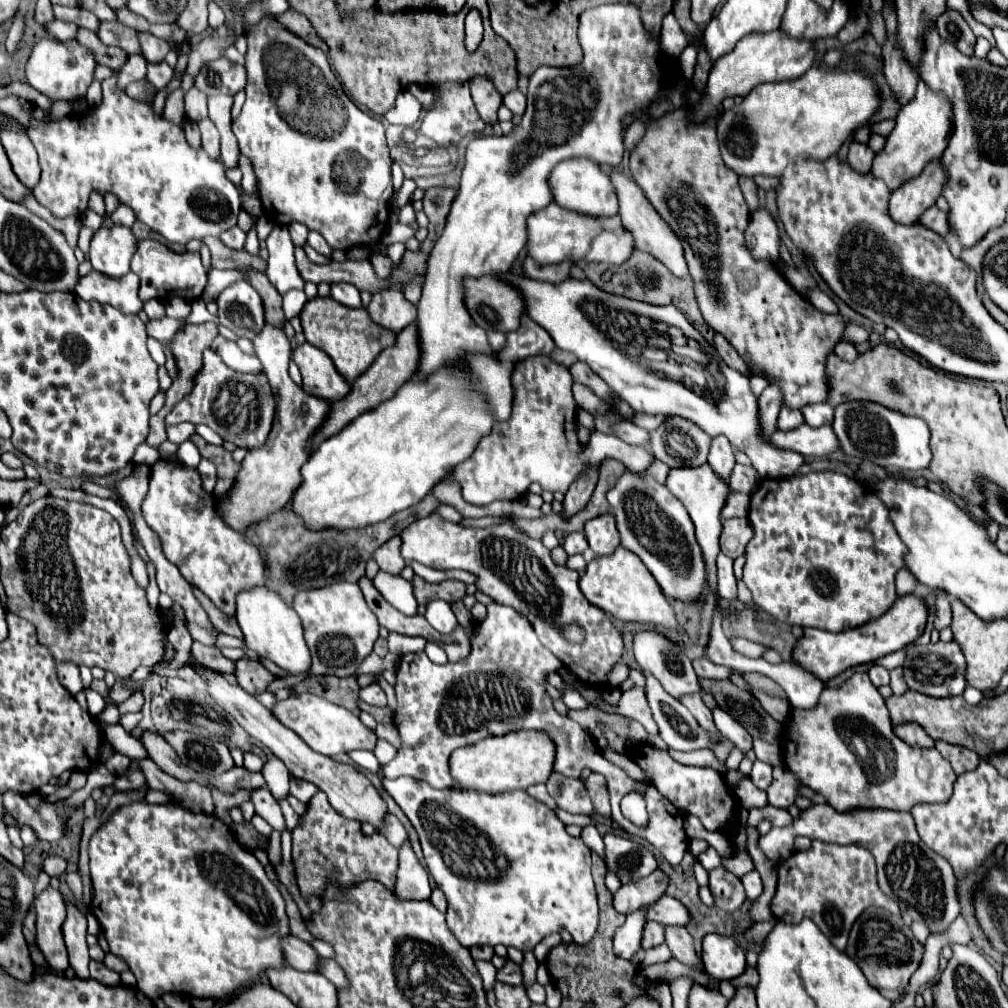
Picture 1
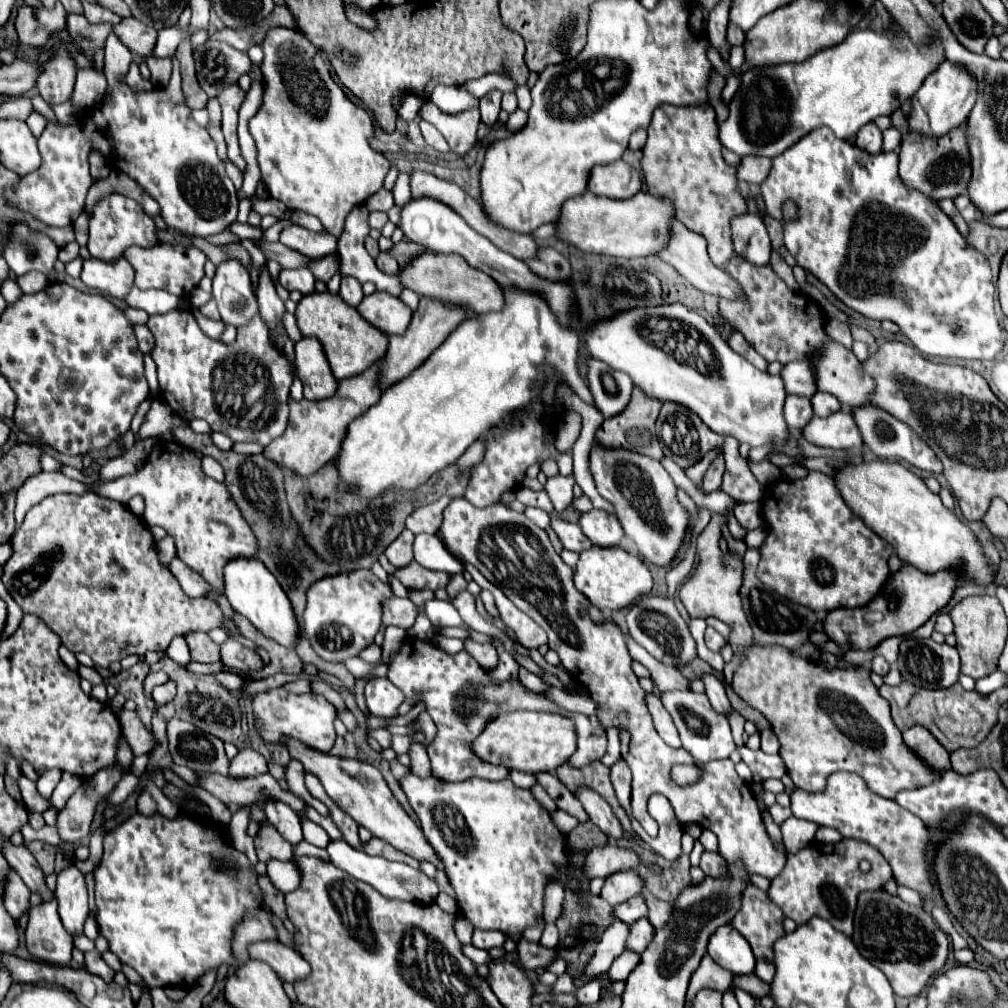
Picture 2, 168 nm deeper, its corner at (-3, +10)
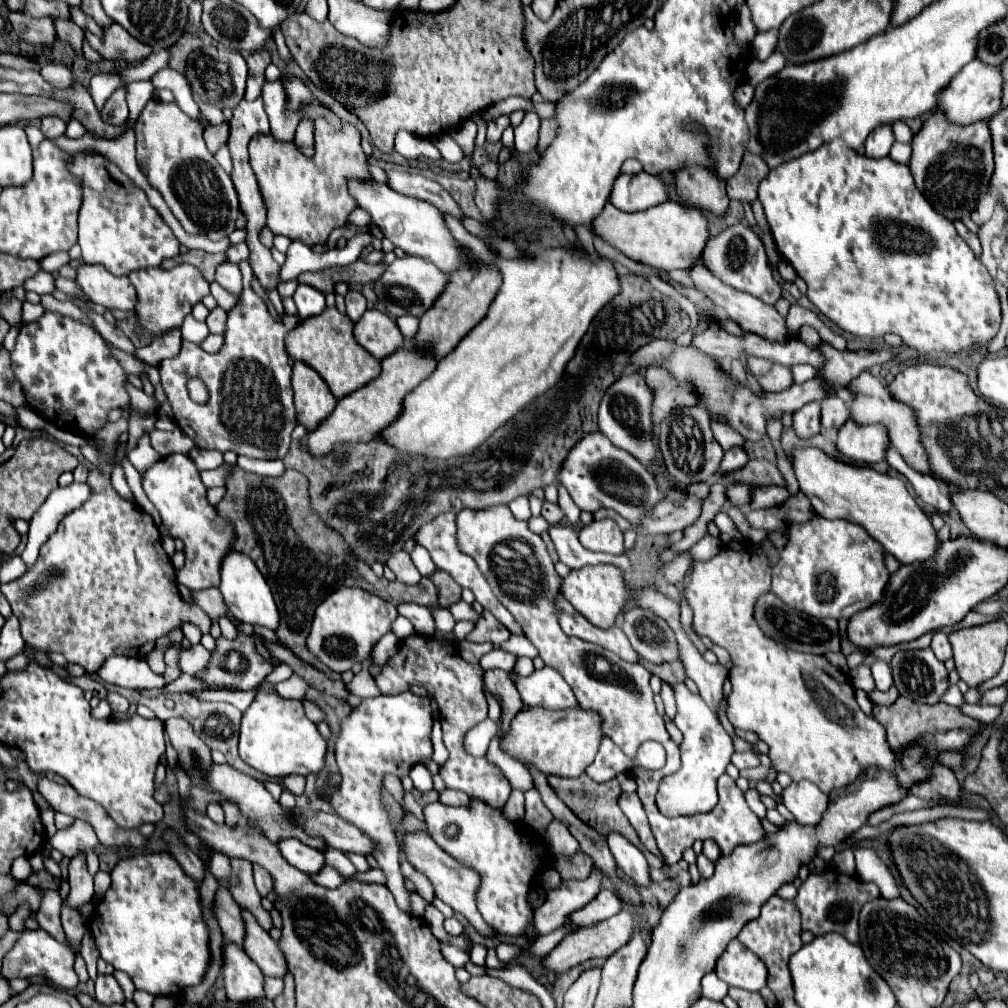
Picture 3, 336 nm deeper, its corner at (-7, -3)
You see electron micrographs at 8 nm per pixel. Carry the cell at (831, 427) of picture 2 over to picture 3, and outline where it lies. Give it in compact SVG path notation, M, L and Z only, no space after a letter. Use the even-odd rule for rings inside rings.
M851 418L841 426L837 436L837 450L857 464L881 462L887 444L889 440L883 424L857 426Z

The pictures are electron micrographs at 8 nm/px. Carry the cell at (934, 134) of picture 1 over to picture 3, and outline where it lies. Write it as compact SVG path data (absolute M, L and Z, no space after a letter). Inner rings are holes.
M971 60L963 70L951 78L951 82L937 94L937 108L947 116L951 124L975 124L979 120L989 120L1001 106L1001 72L999 66L985 66L979 60Z

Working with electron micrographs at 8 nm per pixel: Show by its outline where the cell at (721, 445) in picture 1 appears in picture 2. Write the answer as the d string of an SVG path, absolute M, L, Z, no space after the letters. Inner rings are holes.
M719 455L719 457L711 463L709 471L707 471L705 477L703 477L703 493L705 493L705 495L711 493L711 491L715 491L715 489L719 489L723 471L725 471L725 459L723 459L723 455Z

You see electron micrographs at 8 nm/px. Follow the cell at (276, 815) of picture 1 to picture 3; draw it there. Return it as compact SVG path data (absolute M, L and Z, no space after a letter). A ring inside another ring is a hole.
M283 838L279 842L279 850L289 864L293 864L295 868L299 868L307 874L313 874L325 866L323 854L319 850L303 844L297 838Z

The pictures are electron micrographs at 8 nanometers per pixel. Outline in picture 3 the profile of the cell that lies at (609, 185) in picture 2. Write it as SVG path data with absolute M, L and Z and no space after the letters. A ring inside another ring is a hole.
M639 172L637 176L619 174L613 182L609 202L615 204L615 208L623 208L623 212L639 212L661 204L665 198L665 184L657 176Z

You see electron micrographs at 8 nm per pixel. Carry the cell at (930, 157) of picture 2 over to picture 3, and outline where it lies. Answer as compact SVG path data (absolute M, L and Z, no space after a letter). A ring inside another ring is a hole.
M941 112L923 124L923 128L913 136L913 154L911 154L911 174L919 192L925 200L949 220L963 218L971 214L981 196L987 194L989 178L993 172L993 152L991 152L991 134L987 124L957 126L945 120Z

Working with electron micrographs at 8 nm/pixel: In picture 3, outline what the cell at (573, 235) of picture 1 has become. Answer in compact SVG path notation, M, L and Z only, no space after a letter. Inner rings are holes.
M667 200L643 212L623 212L613 204L607 204L599 216L593 220L593 232L603 238L609 246L617 248L627 258L653 266L657 270L689 270L701 256L709 226L707 218L699 210L681 206L679 202Z

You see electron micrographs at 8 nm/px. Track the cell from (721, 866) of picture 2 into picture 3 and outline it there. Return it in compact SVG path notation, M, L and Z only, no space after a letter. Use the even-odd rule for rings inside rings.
M703 854L697 856L697 868L699 868L701 878L711 878L715 872L715 864L711 860L707 860L707 856L703 856Z

